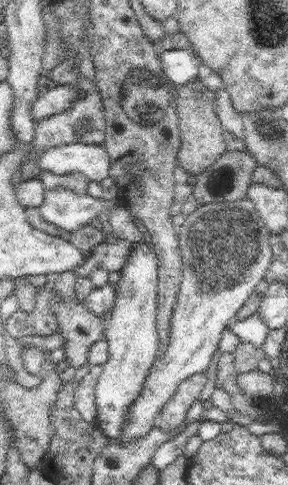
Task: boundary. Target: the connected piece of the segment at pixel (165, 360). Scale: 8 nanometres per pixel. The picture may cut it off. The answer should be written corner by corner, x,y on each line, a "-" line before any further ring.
248,196
244,200
198,206
176,232
182,256
182,280
170,318
170,342
166,352
152,362
142,392
130,404
122,434
116,438
118,444
144,438
156,426
158,414
174,398
178,386
194,374
206,374
208,362
218,350
222,330
236,318
252,290
264,282
264,274
272,262
270,232

